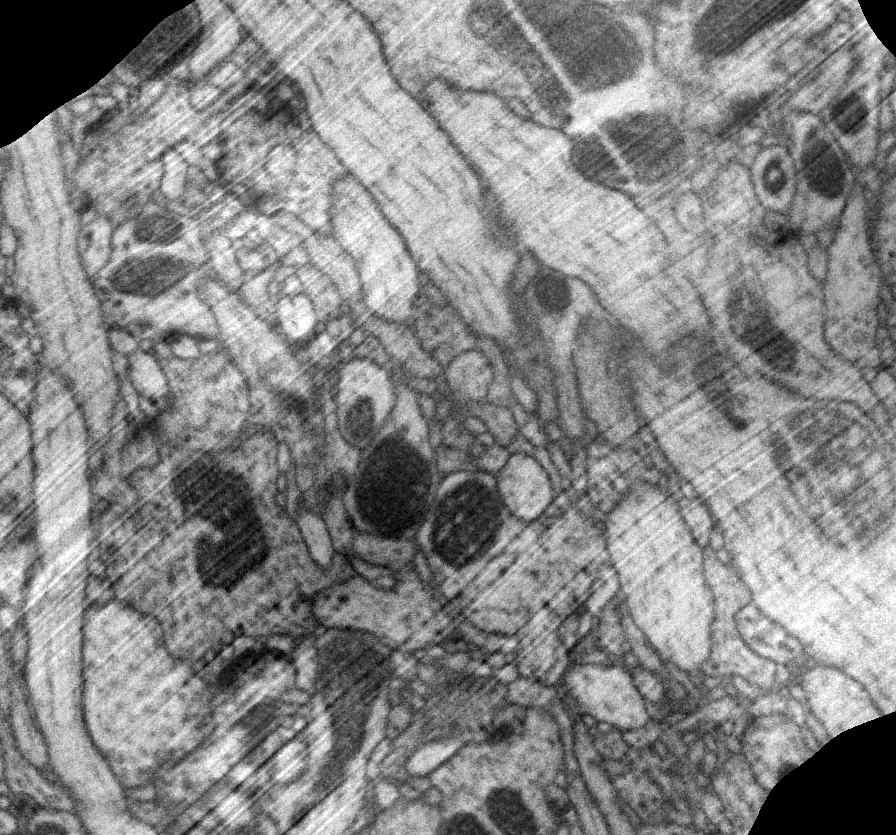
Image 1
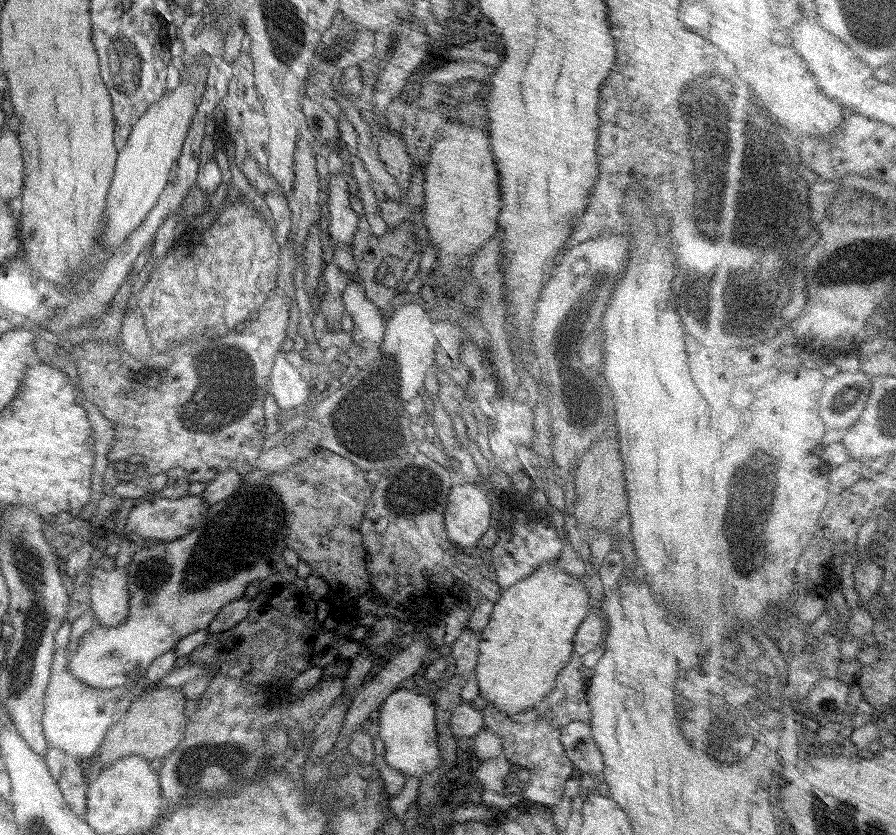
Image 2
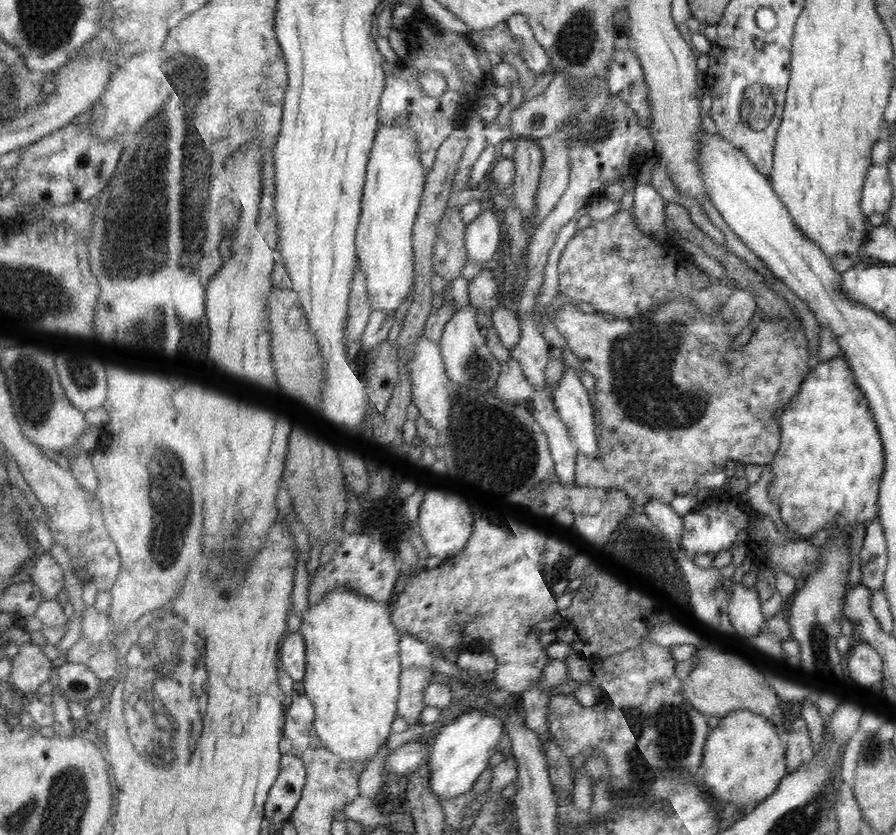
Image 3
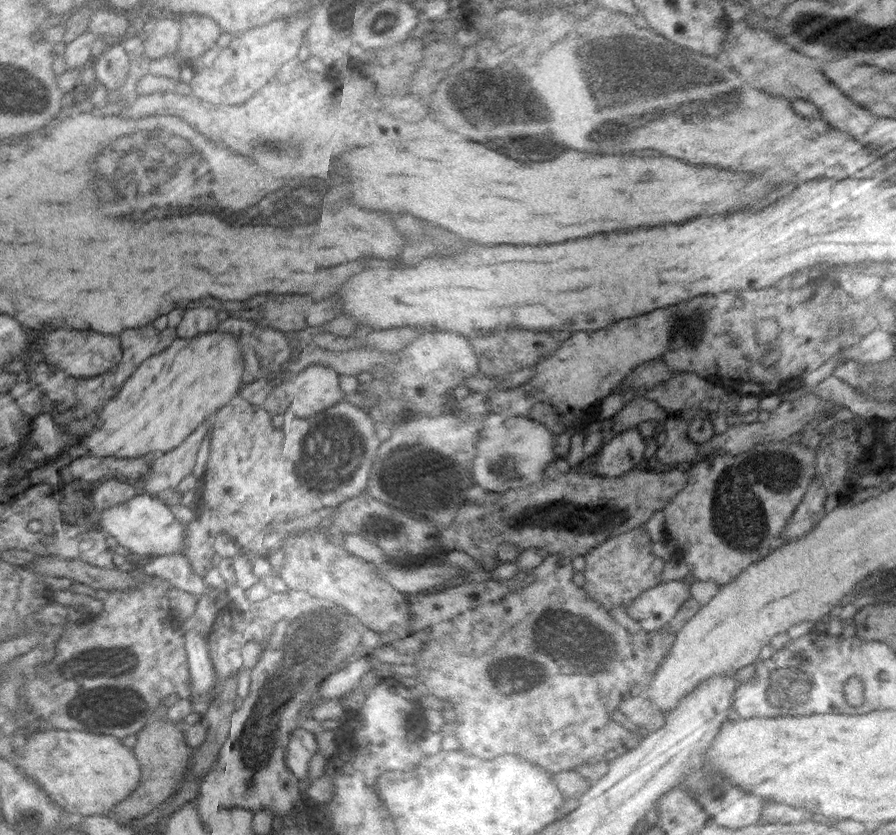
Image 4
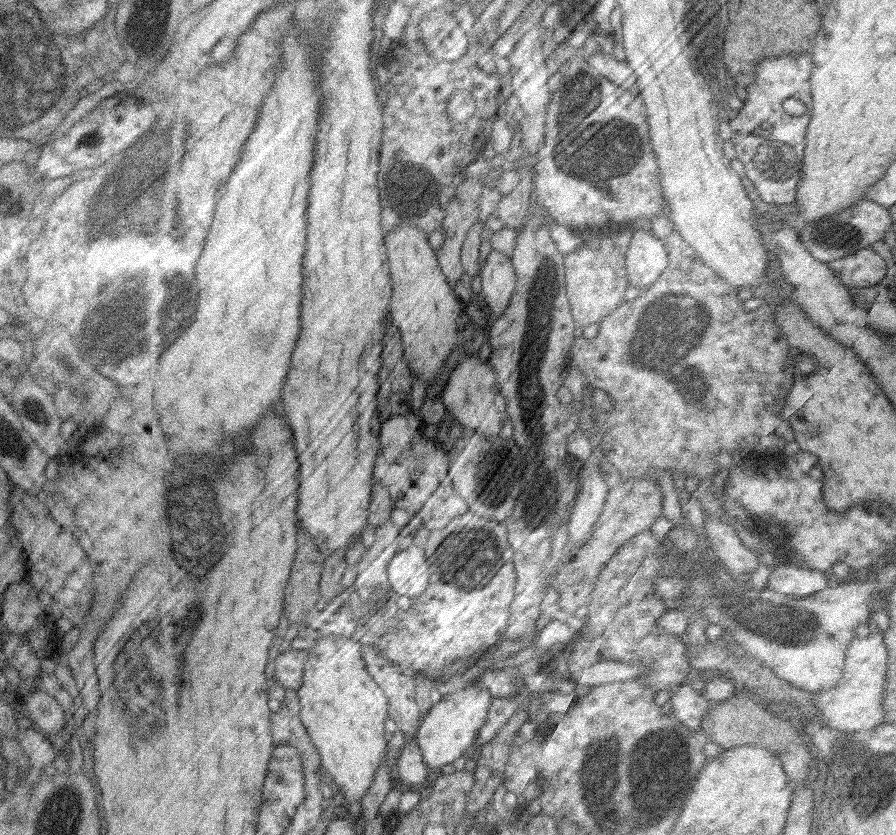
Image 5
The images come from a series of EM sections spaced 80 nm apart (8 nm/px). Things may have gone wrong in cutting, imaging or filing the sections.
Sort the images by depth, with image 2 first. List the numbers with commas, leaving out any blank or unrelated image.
2, 3, 1, 4, 5

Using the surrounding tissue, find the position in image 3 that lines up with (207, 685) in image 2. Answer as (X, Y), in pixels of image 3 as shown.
(666, 646)

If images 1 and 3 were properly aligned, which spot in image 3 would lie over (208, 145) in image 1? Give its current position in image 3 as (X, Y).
(480, 29)

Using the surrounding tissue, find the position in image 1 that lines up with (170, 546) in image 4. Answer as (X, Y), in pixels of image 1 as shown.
(558, 686)

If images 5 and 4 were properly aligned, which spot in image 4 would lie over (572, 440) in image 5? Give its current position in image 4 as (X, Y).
(459, 562)

